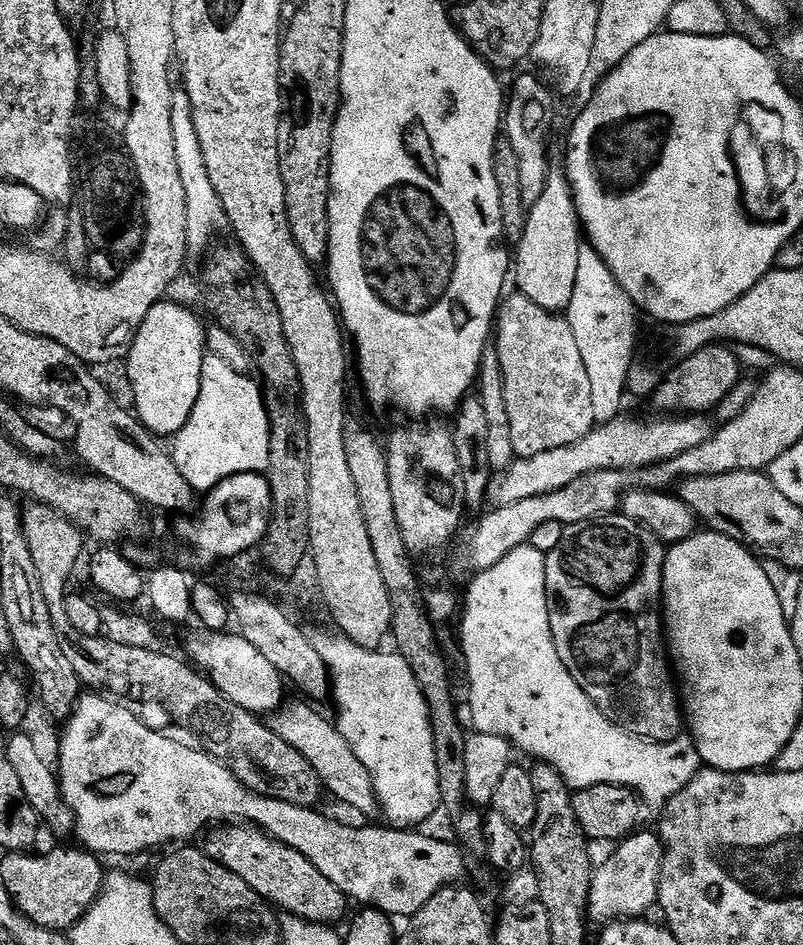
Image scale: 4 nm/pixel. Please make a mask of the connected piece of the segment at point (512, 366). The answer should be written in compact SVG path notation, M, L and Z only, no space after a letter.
M521 294L505 295L498 309L494 325L494 347L502 366L506 410L510 414L510 435L517 457L546 454L570 446L597 427L594 418L594 398L590 394L590 377L586 375L586 362L578 351L574 330L560 314L548 312Z

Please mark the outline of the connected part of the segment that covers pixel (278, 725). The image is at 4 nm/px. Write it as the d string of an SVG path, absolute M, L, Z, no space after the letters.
M285 703L279 710L271 713L270 727L274 734L278 734L282 742L294 746L294 750L298 750L298 754L302 754L302 758L306 758L306 762L310 762L314 770L318 770L318 778L324 780L325 789L331 795L333 792L346 807L353 808L364 816L379 817L382 809L380 800L376 797L370 770L366 770L366 766L358 762L358 754L354 754L350 742L342 738L339 728L331 719L327 720L322 713L315 712L311 703L300 703L304 704Z

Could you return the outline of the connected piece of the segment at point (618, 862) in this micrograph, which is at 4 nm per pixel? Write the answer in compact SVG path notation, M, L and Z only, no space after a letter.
M637 831L627 840L619 841L616 848L604 861L595 865L592 874L592 885L590 886L590 898L588 899L588 916L593 921L604 920L631 920L648 914L651 908L657 907L660 898L660 875L662 874L662 862L664 861L664 842L655 831Z

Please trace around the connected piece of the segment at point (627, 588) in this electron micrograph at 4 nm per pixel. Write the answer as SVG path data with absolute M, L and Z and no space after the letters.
M623 514L599 516L597 520L587 520L577 524L567 525L559 533L561 542L551 553L545 555L546 562L546 598L548 599L548 613L550 614L550 630L554 638L554 646L558 650L558 658L562 658L566 670L574 674L574 682L586 690L586 694L610 719L624 728L633 736L640 736L644 740L653 740L661 744L677 740L682 734L682 700L678 695L678 684L674 679L673 669L670 667L670 657L666 651L666 632L662 627L662 597L664 595L664 557L665 545L650 530L630 522Z

